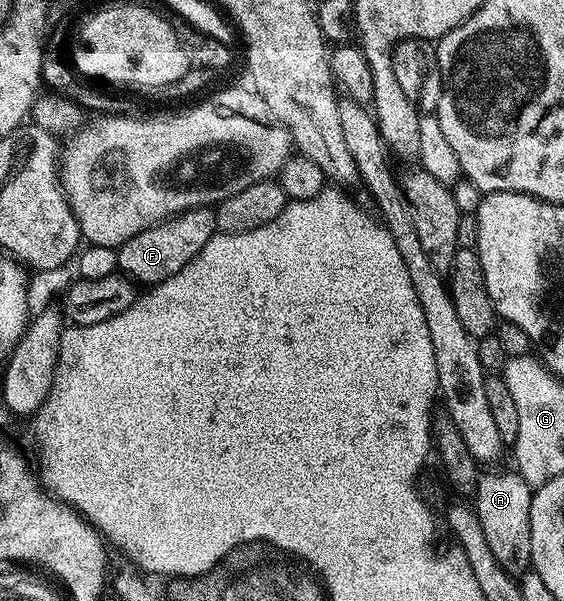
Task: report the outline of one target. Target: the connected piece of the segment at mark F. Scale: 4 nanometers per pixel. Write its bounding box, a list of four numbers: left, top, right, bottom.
[116,207,217,284]

